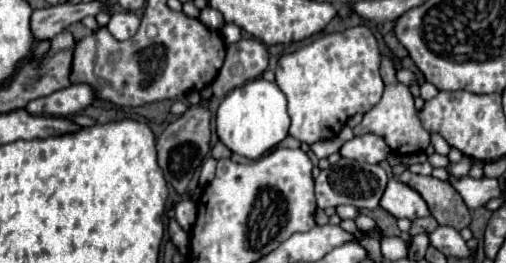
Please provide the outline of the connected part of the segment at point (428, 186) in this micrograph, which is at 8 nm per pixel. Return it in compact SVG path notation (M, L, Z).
M408 169L400 175L400 181L422 195L422 199L428 203L432 217L440 225L450 225L458 231L468 227L468 223L470 223L468 207L466 207L464 199L460 197L460 193L450 183L434 179L434 177L416 175Z

